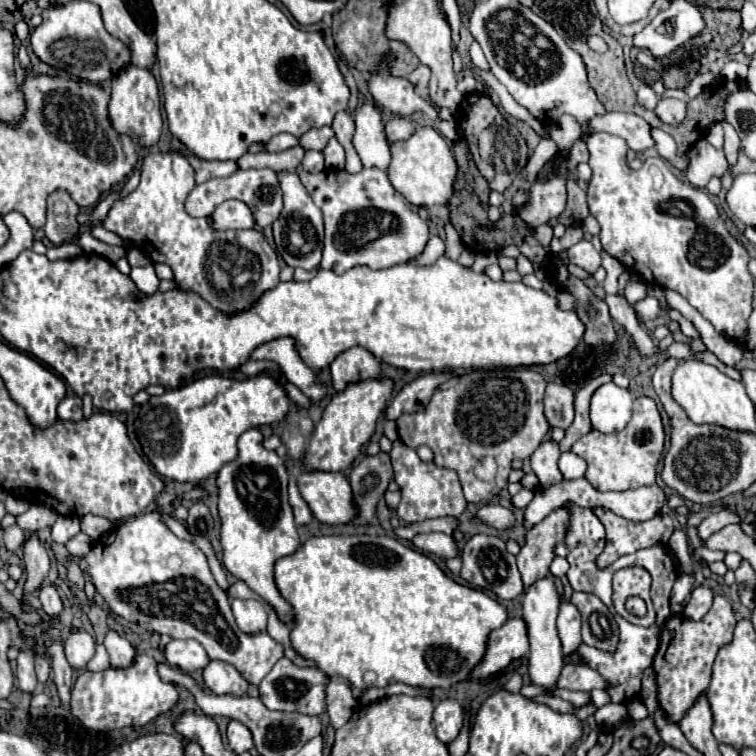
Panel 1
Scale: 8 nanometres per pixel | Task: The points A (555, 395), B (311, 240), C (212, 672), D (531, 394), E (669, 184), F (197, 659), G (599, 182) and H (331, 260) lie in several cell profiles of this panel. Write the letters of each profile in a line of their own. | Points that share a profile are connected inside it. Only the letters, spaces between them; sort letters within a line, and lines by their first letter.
A
B
C
D
E G
F
H

